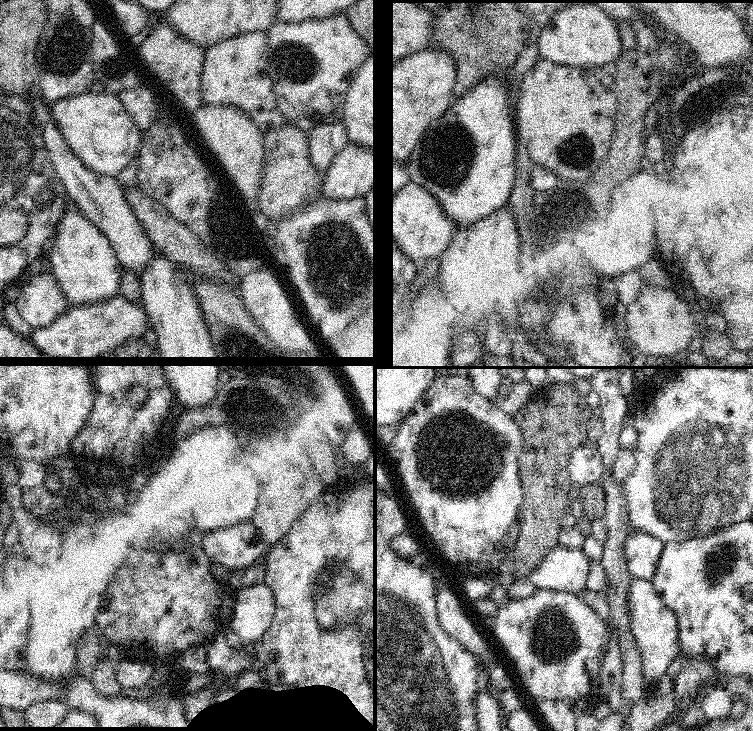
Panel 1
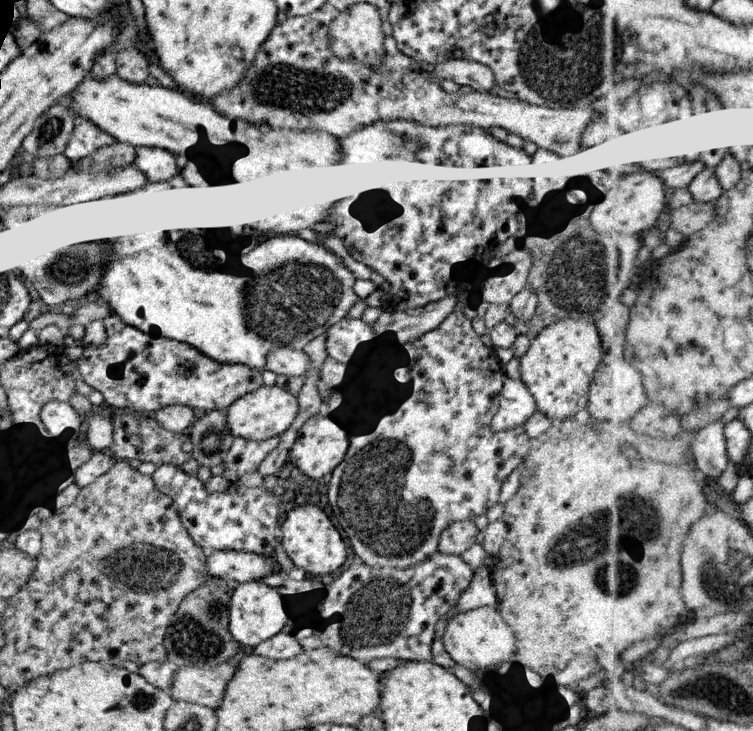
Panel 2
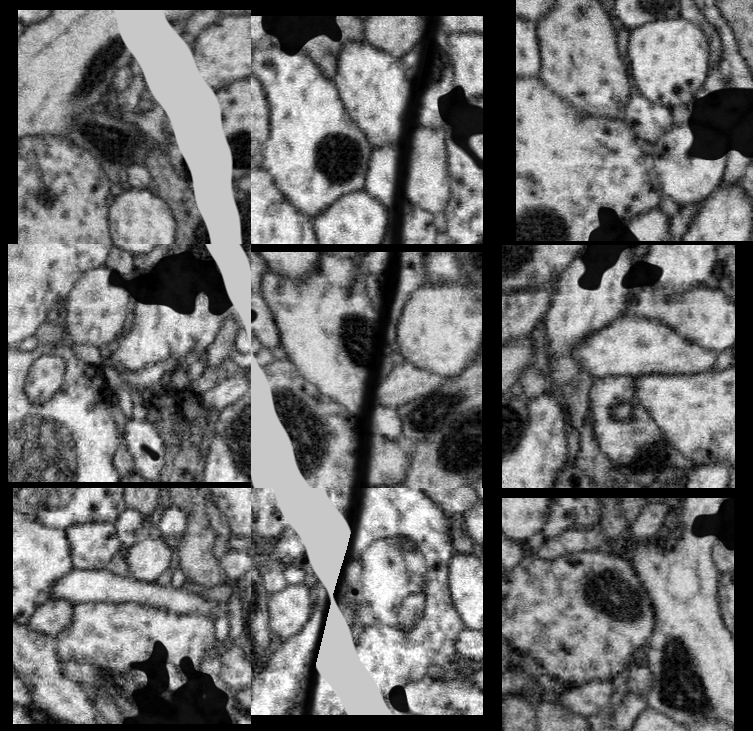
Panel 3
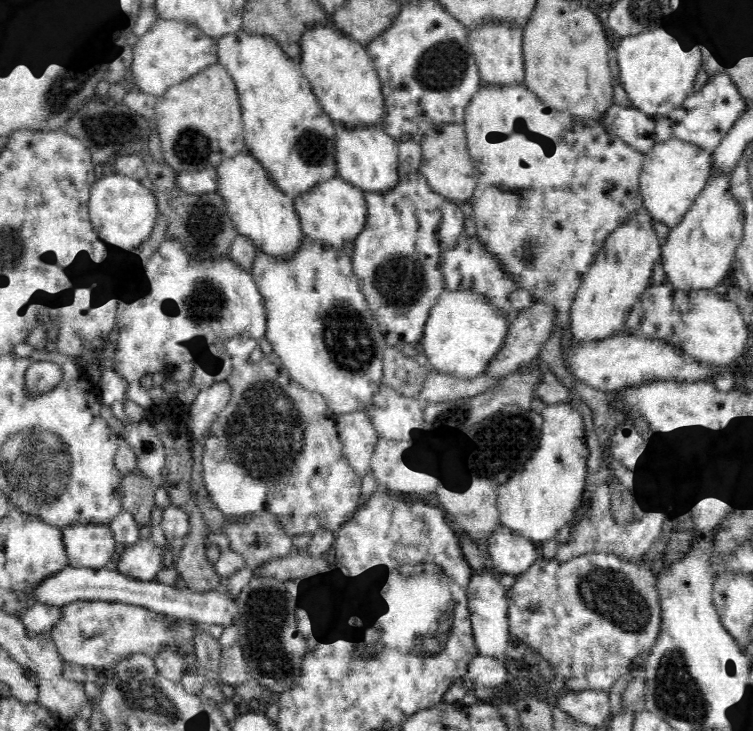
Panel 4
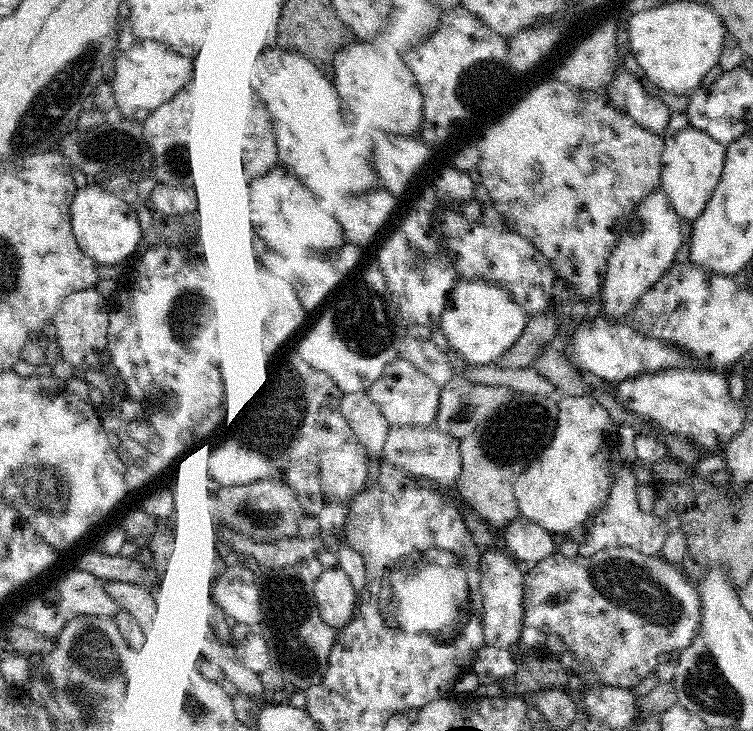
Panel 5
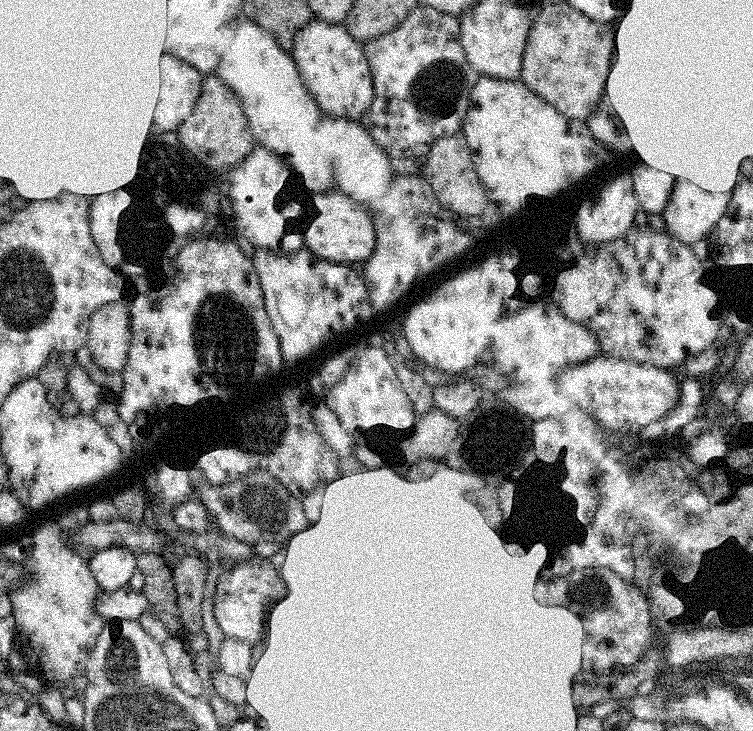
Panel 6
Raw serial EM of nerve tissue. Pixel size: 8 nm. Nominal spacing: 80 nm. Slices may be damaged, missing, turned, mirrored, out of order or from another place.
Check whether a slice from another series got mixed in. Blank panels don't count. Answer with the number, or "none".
2

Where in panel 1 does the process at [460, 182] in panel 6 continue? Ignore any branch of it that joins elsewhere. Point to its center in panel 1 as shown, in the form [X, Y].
[288, 177]

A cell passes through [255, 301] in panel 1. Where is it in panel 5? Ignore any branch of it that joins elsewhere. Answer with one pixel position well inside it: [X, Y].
[483, 320]

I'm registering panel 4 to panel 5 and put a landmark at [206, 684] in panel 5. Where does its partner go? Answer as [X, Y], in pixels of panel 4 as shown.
[189, 699]

